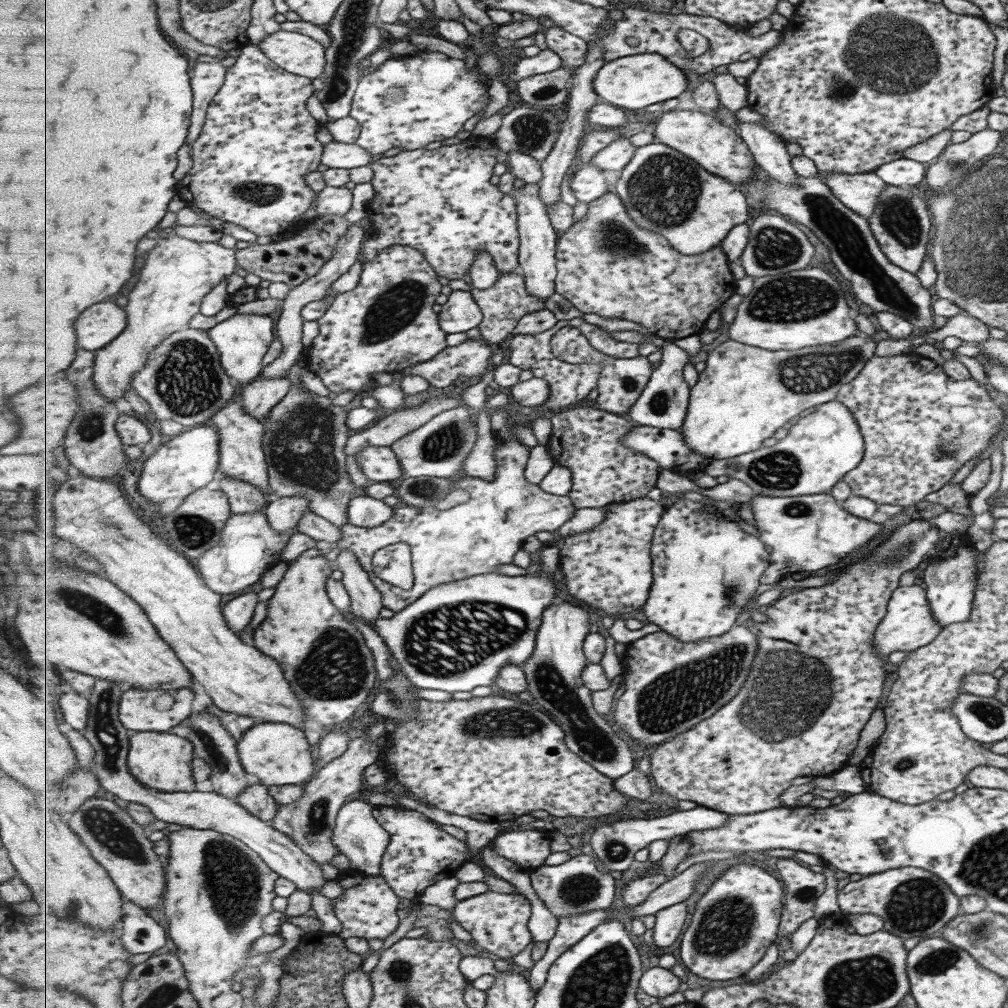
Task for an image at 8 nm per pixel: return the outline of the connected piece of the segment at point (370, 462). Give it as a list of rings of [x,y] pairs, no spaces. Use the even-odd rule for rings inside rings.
[[[369,446],[363,448],[357,457],[370,480],[397,484],[404,478],[403,465],[390,446]]]

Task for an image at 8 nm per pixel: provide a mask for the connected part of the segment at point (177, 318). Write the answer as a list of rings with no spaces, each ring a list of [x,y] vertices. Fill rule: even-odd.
[[[169,234],[159,239],[159,246],[151,250],[145,268],[133,290],[128,294],[127,328],[113,343],[96,351],[95,386],[108,402],[121,400],[132,388],[135,374],[147,366],[151,352],[176,332],[187,328],[191,318],[199,314],[203,298],[238,266],[237,249],[218,243],[195,242]]]

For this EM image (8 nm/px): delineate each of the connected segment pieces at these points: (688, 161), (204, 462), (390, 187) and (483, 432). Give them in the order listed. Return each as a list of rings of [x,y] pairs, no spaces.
[[[653,142],[647,146],[639,147],[631,163],[622,171],[617,180],[616,194],[621,198],[623,205],[631,218],[645,230],[659,232],[665,236],[675,250],[679,250],[684,256],[698,256],[703,252],[711,251],[711,248],[722,246],[727,234],[749,220],[749,204],[745,200],[745,194],[739,192],[729,180],[710,174],[703,166],[700,166],[689,156],[678,152],[659,142]]]
[[[209,423],[193,426],[172,437],[154,455],[145,460],[137,487],[141,495],[152,503],[160,504],[169,498],[185,500],[190,494],[207,486],[215,478],[215,472],[220,468],[220,460],[219,429]]]
[[[471,137],[461,144],[441,146],[436,150],[420,148],[402,151],[390,158],[381,158],[373,164],[375,176],[372,186],[375,197],[367,207],[370,220],[370,239],[362,244],[364,263],[376,260],[385,250],[395,244],[419,249],[439,276],[450,280],[463,280],[470,275],[479,252],[489,252],[495,267],[502,274],[520,271],[520,244],[518,200],[513,193],[505,194],[491,184],[495,176],[497,156],[501,148],[490,137]]]
[[[482,411],[478,415],[477,423],[479,440],[465,462],[463,473],[467,477],[493,480],[497,474],[497,455],[495,455],[497,437],[492,430],[492,415]]]

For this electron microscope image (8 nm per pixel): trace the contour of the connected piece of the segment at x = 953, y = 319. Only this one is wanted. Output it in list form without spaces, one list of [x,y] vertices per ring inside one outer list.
[[[964,312],[951,316],[947,322],[936,331],[931,331],[926,336],[942,341],[946,336],[955,336],[964,343],[977,344],[989,337],[988,326],[971,316],[965,316]]]

